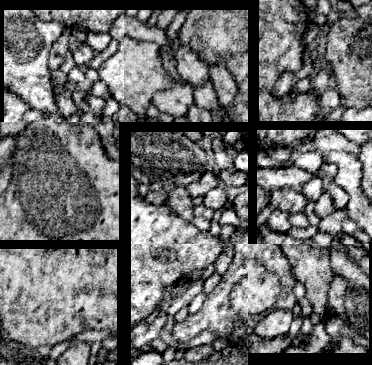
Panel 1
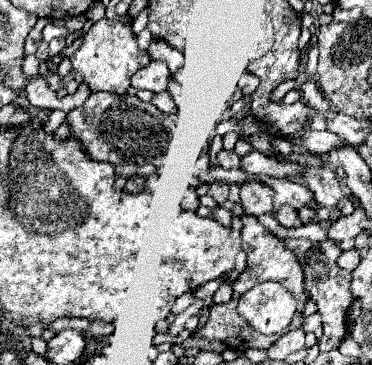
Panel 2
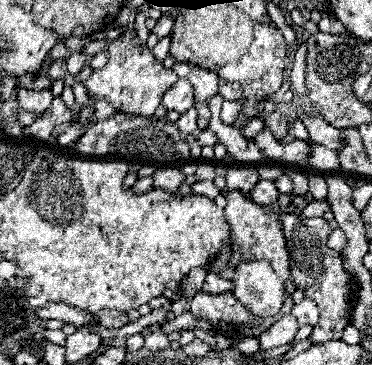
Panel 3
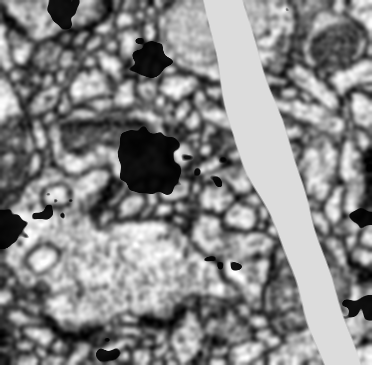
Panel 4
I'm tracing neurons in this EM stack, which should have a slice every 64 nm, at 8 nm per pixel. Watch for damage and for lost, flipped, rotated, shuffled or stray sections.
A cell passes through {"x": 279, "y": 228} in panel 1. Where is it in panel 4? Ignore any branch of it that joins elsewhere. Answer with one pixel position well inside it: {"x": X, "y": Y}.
{"x": 240, "y": 217}

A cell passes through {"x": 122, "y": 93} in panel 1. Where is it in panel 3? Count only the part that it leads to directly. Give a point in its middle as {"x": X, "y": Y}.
{"x": 132, "y": 79}

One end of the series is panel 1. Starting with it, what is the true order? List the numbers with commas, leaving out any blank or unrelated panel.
1, 2, 3, 4

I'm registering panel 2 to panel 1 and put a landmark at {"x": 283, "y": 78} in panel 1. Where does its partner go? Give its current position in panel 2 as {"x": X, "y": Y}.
{"x": 281, "y": 85}

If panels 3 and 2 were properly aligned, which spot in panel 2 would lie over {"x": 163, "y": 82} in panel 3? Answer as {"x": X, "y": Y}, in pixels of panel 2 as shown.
{"x": 137, "y": 64}

